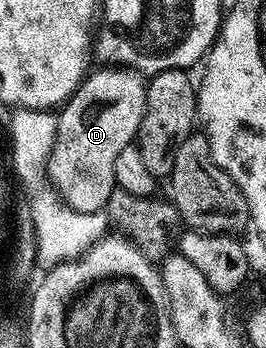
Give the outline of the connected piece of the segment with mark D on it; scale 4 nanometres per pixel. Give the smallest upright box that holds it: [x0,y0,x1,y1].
[50,65,147,211]

